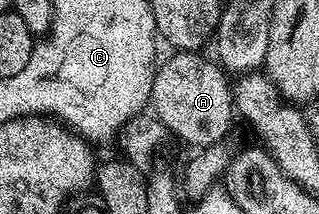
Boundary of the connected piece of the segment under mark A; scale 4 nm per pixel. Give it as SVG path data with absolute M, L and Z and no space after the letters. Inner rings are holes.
M175 50L172 55L163 63L161 60L154 72L149 102L152 111L154 107L153 114L173 136L191 143L194 149L223 142L236 120L232 83L227 72L213 58L205 59L202 53Z

